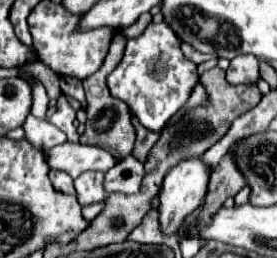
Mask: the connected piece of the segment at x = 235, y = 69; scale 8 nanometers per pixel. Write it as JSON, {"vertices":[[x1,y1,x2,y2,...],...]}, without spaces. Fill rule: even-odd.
{"vertices":[[252,54,236,56,230,62,230,68,226,70,226,80,234,86,238,86,238,84,256,84,258,78,260,78,258,58,252,56]]}

